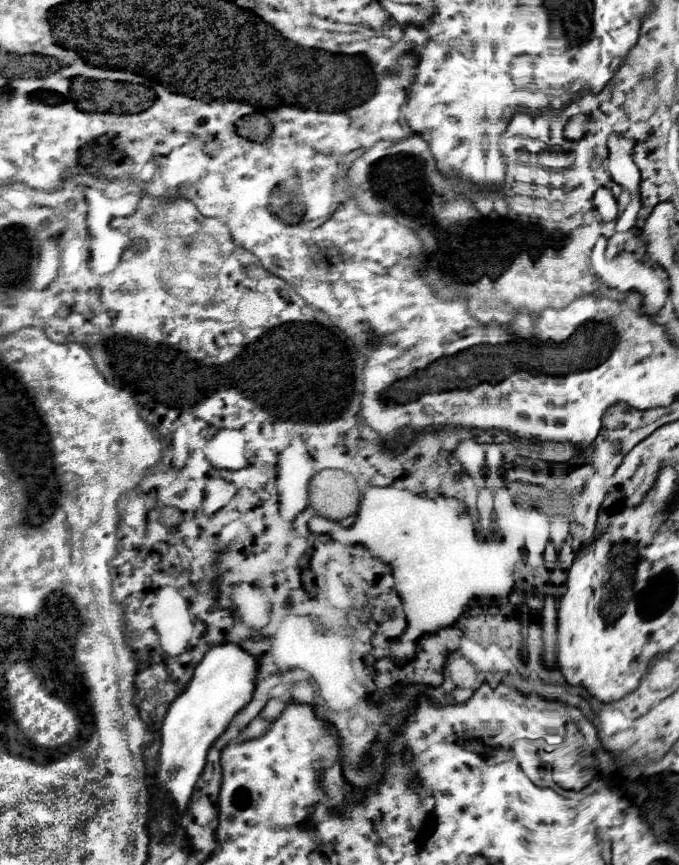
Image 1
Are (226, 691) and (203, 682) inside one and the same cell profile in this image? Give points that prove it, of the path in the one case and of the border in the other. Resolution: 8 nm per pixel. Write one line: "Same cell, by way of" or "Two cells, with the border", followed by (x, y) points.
Same cell, by way of (215, 683)

